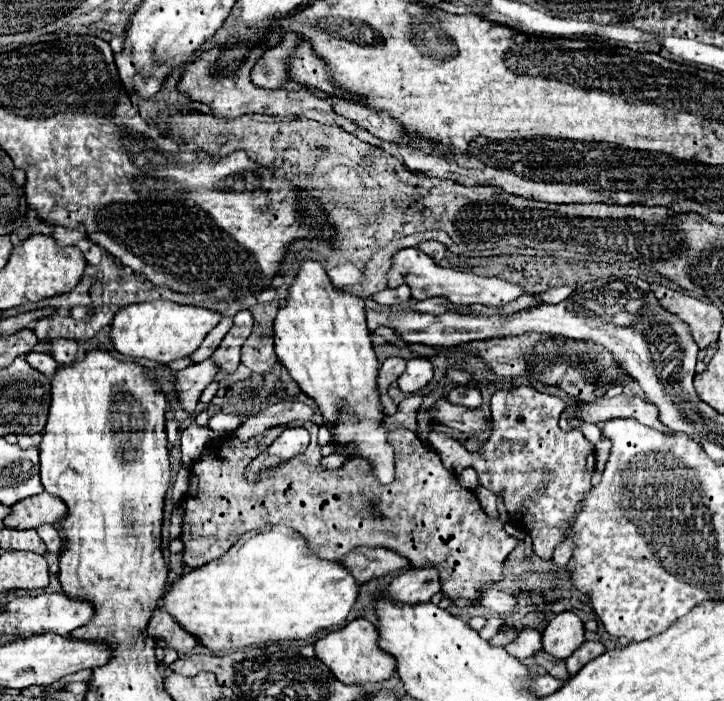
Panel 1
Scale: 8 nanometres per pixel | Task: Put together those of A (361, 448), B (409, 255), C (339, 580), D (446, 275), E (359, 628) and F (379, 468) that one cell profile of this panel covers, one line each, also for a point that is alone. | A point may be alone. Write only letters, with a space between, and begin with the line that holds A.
A F
B D
C
E

